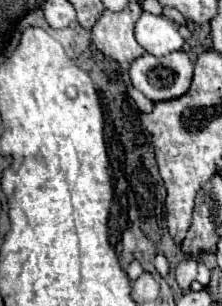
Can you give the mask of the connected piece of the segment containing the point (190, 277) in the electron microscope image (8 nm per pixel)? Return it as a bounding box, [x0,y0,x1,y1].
[176,258,198,290]

